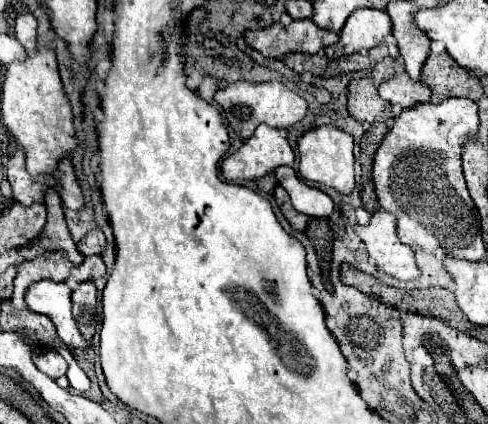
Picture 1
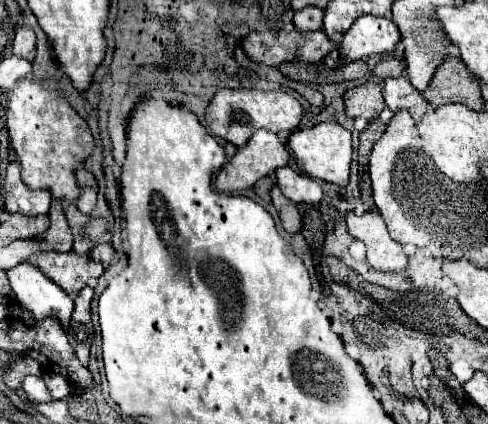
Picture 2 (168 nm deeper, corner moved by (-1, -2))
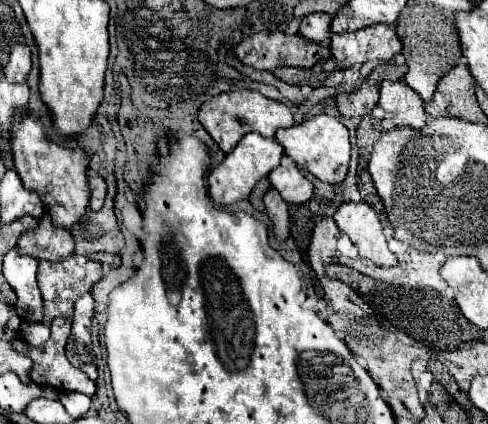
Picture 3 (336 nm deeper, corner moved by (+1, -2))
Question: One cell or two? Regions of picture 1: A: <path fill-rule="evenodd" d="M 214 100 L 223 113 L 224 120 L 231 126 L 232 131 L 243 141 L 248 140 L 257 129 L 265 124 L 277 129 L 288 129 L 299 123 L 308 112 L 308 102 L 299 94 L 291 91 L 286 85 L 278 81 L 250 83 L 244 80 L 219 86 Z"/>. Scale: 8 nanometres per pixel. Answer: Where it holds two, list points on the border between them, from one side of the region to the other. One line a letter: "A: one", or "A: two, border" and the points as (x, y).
A: one

